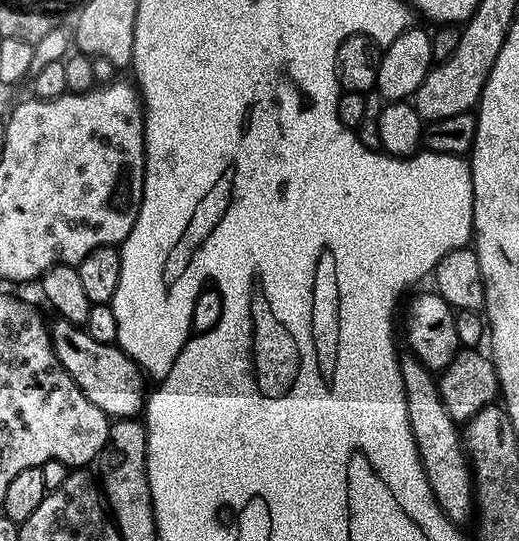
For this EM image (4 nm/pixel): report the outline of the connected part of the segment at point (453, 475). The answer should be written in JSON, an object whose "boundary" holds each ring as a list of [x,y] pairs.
{"boundary":[[[406,355],[400,361],[402,381],[406,384],[406,402],[410,426],[418,444],[418,452],[422,454],[422,465],[426,469],[426,477],[434,492],[434,497],[442,512],[455,523],[462,523],[466,516],[471,516],[475,504],[472,469],[468,457],[462,454],[462,437],[458,434],[459,426],[450,418],[444,403],[438,394],[438,387],[431,370],[427,369],[417,357]]]}

